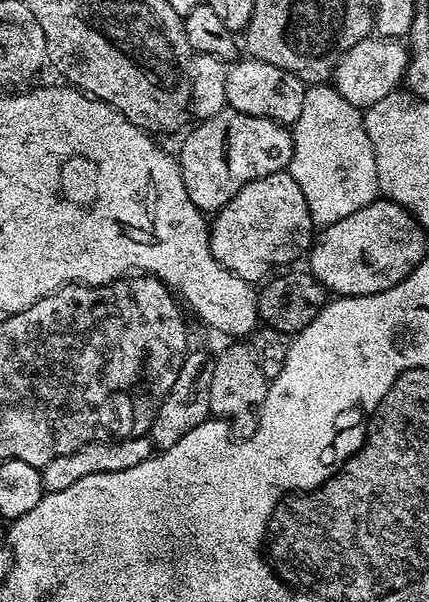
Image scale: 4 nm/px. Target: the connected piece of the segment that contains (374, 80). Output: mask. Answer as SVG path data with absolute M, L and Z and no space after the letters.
M368 38L348 48L339 60L333 77L333 87L355 108L365 110L373 102L381 102L404 83L407 74L409 48L399 38Z

